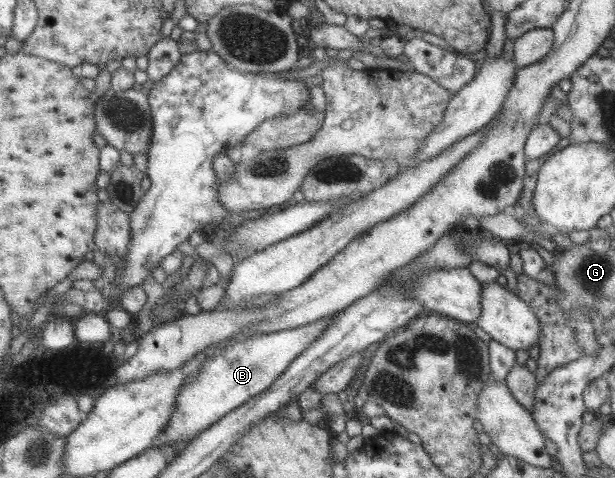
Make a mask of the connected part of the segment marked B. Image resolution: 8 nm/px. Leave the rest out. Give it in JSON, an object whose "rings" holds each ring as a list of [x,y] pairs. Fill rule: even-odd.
{"rings":[[[335,316],[319,319],[296,329],[262,334],[243,339],[229,345],[214,357],[211,357],[201,371],[191,375],[188,383],[178,396],[178,405],[167,429],[167,443],[182,451],[187,443],[203,431],[219,423],[226,415],[245,405],[255,395],[269,389],[274,382],[291,366],[291,363],[318,341]]]}

